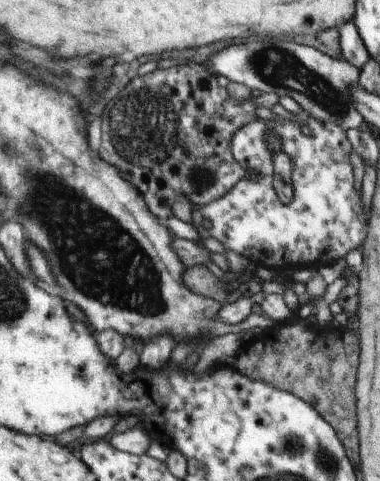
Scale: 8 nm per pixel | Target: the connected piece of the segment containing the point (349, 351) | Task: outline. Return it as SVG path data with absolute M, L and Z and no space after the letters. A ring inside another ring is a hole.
M291 314L284 321L254 331L250 339L241 341L233 366L249 378L293 392L306 400L334 430L341 432L341 440L345 440L345 448L349 448L349 460L359 464L353 396L357 354L357 336L353 330L335 328L331 321L326 325L308 325L306 319L294 319Z

